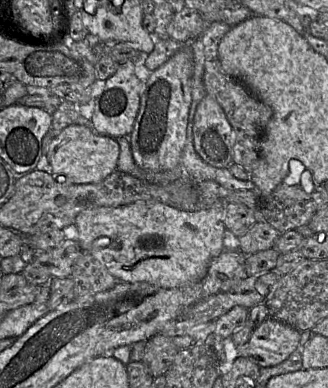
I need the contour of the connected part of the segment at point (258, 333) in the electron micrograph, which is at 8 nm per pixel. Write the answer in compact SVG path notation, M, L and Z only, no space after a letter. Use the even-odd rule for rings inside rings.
M268 317L253 330L247 342L247 355L260 367L272 367L297 349L300 338L298 329Z

